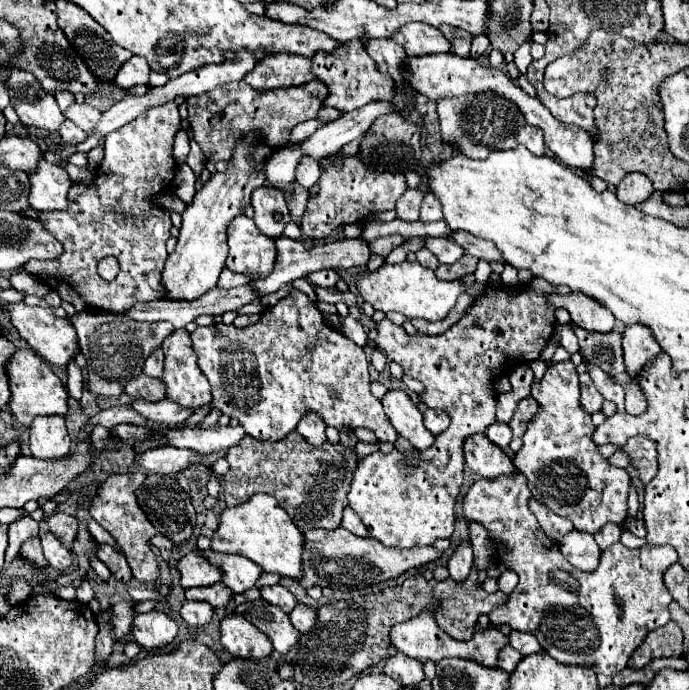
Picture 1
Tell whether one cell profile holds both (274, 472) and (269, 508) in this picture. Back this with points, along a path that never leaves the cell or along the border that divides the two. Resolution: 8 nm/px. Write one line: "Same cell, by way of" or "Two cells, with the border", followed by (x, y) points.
Two cells, with the border (227, 508), (243, 504), (256, 494), (272, 495), (289, 514), (293, 523), (304, 534)

